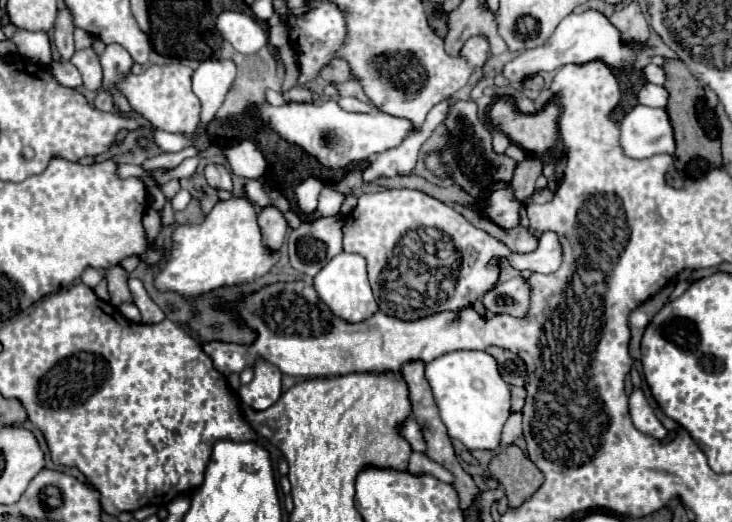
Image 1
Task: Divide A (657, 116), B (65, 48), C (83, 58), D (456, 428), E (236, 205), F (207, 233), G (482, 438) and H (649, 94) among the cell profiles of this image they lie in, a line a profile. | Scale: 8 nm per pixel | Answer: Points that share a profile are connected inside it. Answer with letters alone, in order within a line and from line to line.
A
B
C
D G
E F
H

